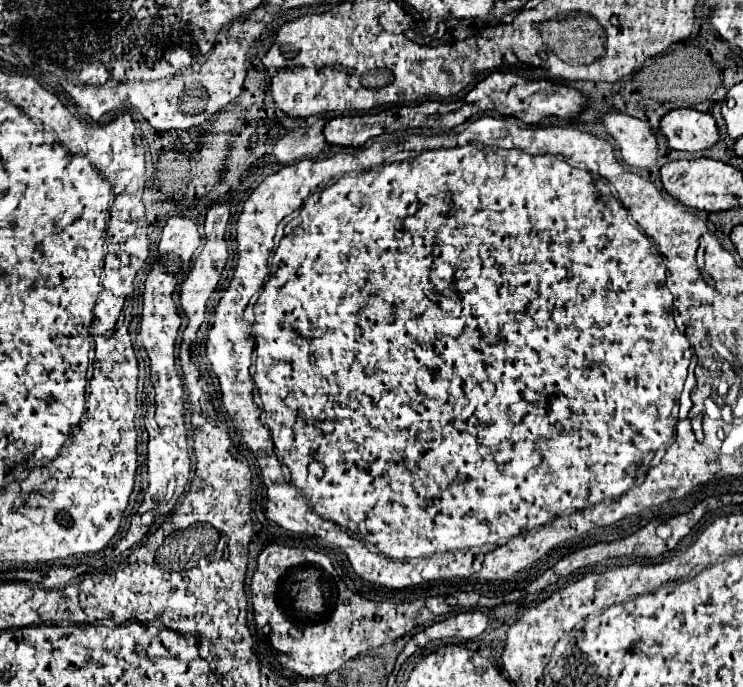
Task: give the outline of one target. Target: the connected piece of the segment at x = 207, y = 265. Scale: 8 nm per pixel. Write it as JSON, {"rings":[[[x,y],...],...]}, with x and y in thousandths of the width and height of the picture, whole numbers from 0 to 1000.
{"rings":[[[289,295],[279,316],[276,316],[276,360],[271,365],[271,371],[265,374],[257,397],[252,400],[252,406],[246,409],[244,415],[244,447],[249,453],[249,461],[252,461],[252,479],[249,485],[254,485],[257,479],[268,479],[268,473],[273,470],[276,464],[276,447],[279,447],[279,435],[284,432],[284,426],[289,424],[295,406],[297,406],[297,394],[306,383],[306,354],[303,354],[303,330],[306,330],[306,322],[308,322],[308,298],[306,295]]]}

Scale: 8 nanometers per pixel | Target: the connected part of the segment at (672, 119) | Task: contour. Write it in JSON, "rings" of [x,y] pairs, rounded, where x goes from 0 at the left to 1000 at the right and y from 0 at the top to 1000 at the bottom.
{"rings":[[[908,159],[898,164],[890,173],[890,194],[898,199],[900,214],[911,220],[943,220],[943,217],[957,217],[960,211],[968,208],[968,191],[962,173],[935,159]]]}

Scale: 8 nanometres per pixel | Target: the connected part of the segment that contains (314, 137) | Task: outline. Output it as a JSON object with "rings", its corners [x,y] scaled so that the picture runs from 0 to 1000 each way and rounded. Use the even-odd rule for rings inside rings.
{"rings":[[[427,173],[421,182],[402,185],[402,188],[389,191],[386,197],[381,197],[370,208],[370,217],[367,217],[373,237],[389,240],[389,237],[400,237],[405,231],[427,229],[440,211],[440,205],[435,199],[435,182],[437,182],[437,173]]]}

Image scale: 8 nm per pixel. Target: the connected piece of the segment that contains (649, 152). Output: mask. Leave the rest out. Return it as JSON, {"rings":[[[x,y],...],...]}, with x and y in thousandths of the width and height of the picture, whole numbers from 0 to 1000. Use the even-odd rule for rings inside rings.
{"rings":[[[817,164],[812,167],[809,179],[828,199],[841,237],[860,246],[876,246],[884,237],[887,205],[871,176],[841,164]]]}

